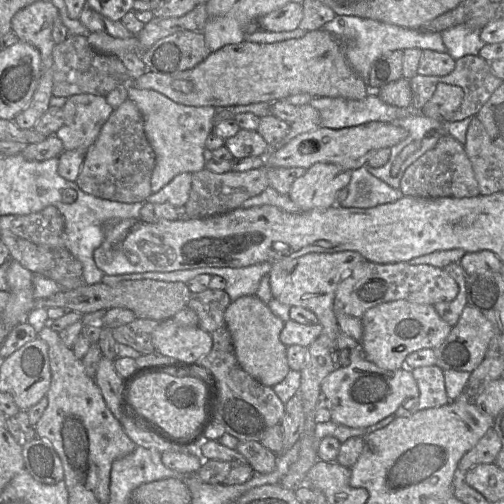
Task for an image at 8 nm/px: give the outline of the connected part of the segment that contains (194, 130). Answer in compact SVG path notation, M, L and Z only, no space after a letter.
M133 86L128 87L128 100L133 101L141 112L146 137L155 153L155 167L151 176L152 194L178 174L195 173L205 168L205 143L213 132L215 107L185 106L154 90L137 89Z

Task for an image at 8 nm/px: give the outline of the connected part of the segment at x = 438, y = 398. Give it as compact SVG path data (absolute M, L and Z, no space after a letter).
M437 365L411 369L419 388L418 402L409 410L410 415L426 408L440 407L451 400L445 389L444 370Z

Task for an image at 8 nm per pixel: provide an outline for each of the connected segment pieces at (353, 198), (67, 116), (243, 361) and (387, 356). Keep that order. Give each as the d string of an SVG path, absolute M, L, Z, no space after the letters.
M367 165L351 171L347 189L348 195L346 199L341 203L335 202L334 206L372 208L382 204L393 203L404 197L399 188L392 188L369 173Z
M79 94L69 97L63 107L64 123L55 134L61 140L64 151L76 150L86 153L87 149L96 141L101 128L113 110L103 96Z
M256 295L242 296L226 308L224 319L232 336L235 355L241 368L265 386L283 381L290 371L287 347L280 341L285 322Z
M395 300L368 309L361 318L363 337L360 342L365 358L384 370L405 367L406 357L418 350L437 348L449 335L452 326L444 321L433 305Z

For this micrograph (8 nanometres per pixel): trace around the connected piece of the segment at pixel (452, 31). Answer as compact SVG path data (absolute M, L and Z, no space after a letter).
M459 24L440 32L446 51L454 60L466 55L478 55L485 43L479 37L480 30Z

